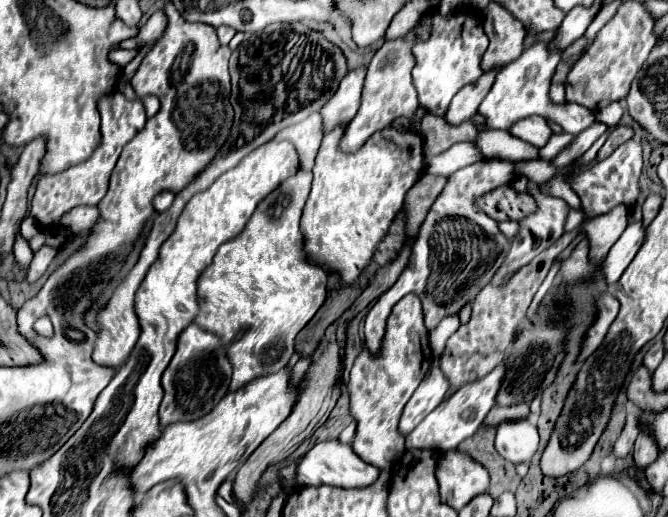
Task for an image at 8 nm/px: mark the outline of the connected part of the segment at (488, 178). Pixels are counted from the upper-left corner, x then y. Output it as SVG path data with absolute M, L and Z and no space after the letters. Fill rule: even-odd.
M499 158L483 160L451 174L451 180L447 182L445 190L435 200L425 222L419 228L407 268L403 270L395 286L379 296L365 318L365 346L371 354L379 354L391 308L405 294L417 294L421 298L425 324L429 330L433 330L443 320L443 316L459 314L461 308L473 302L475 296L493 280L499 264L503 264L503 256L507 256L511 240L503 236L495 220L487 218L485 212L479 212L479 208L475 208L475 200L495 188L511 184L513 180L515 162Z

